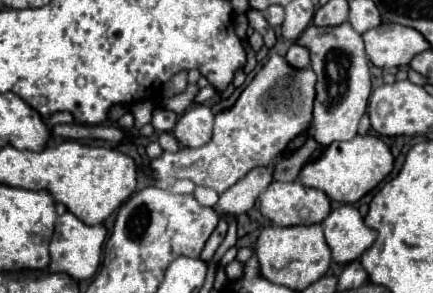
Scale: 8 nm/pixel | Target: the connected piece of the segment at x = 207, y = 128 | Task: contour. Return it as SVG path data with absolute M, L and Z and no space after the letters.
M194 105L178 119L172 135L184 147L202 147L212 139L214 113L206 105Z

